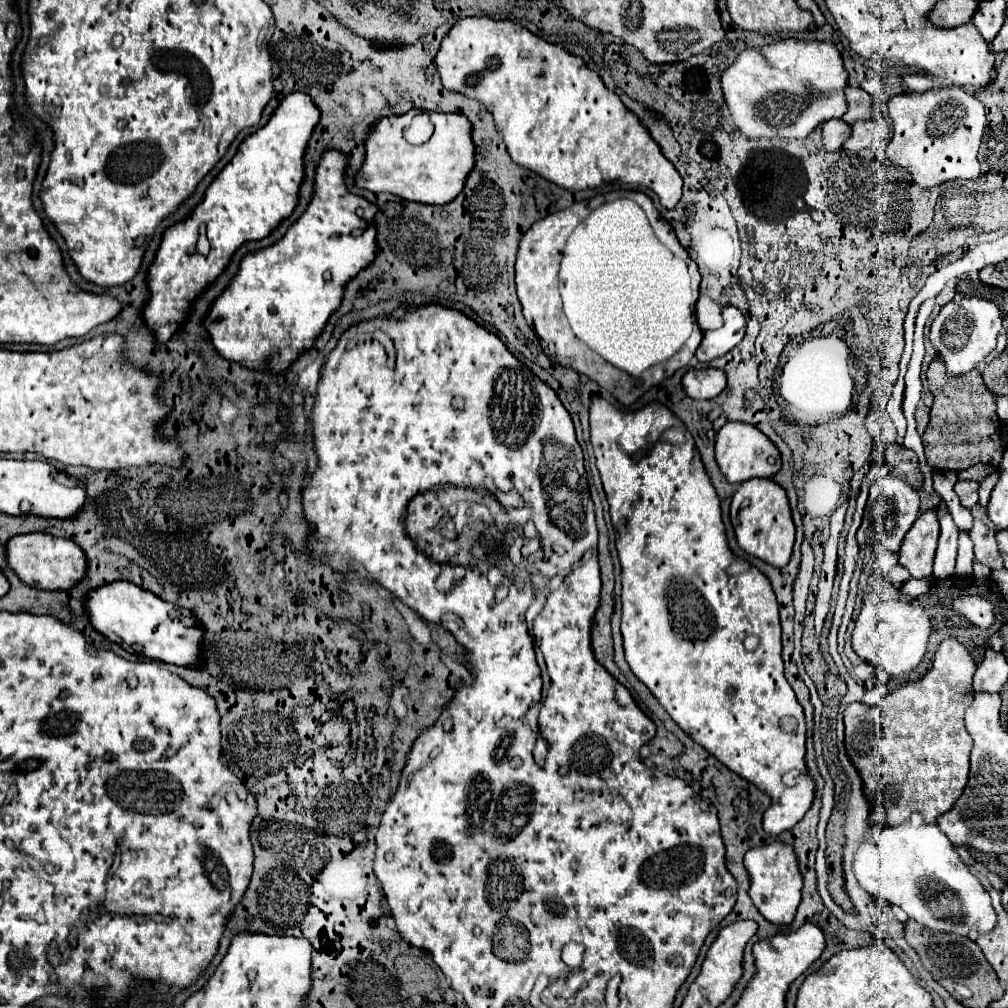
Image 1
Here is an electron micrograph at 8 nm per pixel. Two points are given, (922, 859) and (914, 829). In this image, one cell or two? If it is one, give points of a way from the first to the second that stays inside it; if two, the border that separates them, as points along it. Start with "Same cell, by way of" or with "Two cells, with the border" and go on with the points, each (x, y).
Same cell, by way of (922, 844)

